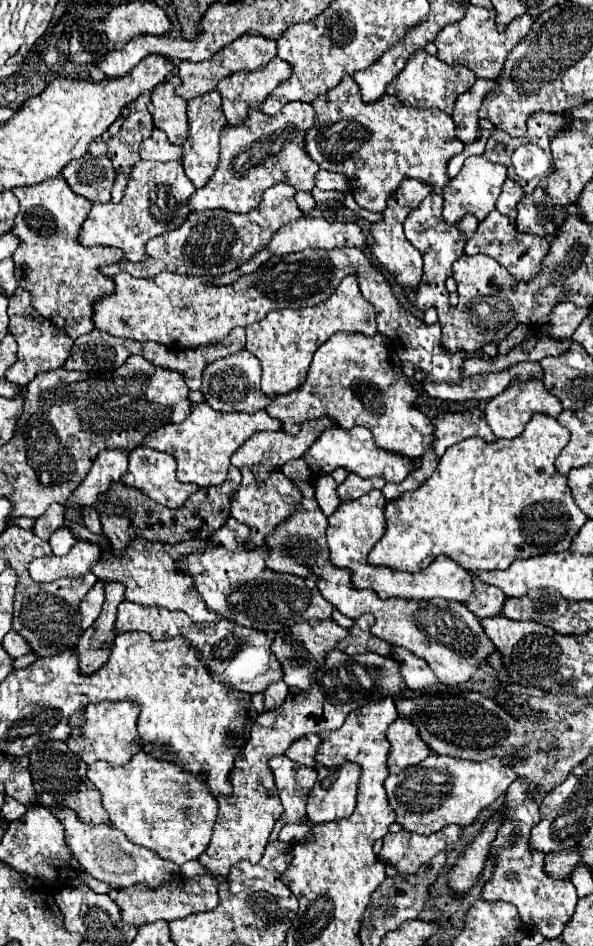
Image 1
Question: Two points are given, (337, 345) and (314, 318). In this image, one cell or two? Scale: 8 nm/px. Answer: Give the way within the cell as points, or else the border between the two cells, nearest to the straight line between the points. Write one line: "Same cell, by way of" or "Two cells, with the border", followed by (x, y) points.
Two cells, with the border (308, 372), (316, 350), (319, 350), (319, 347), (324, 345), (333, 335), (340, 332), (362, 333), (367, 337), (376, 335)

